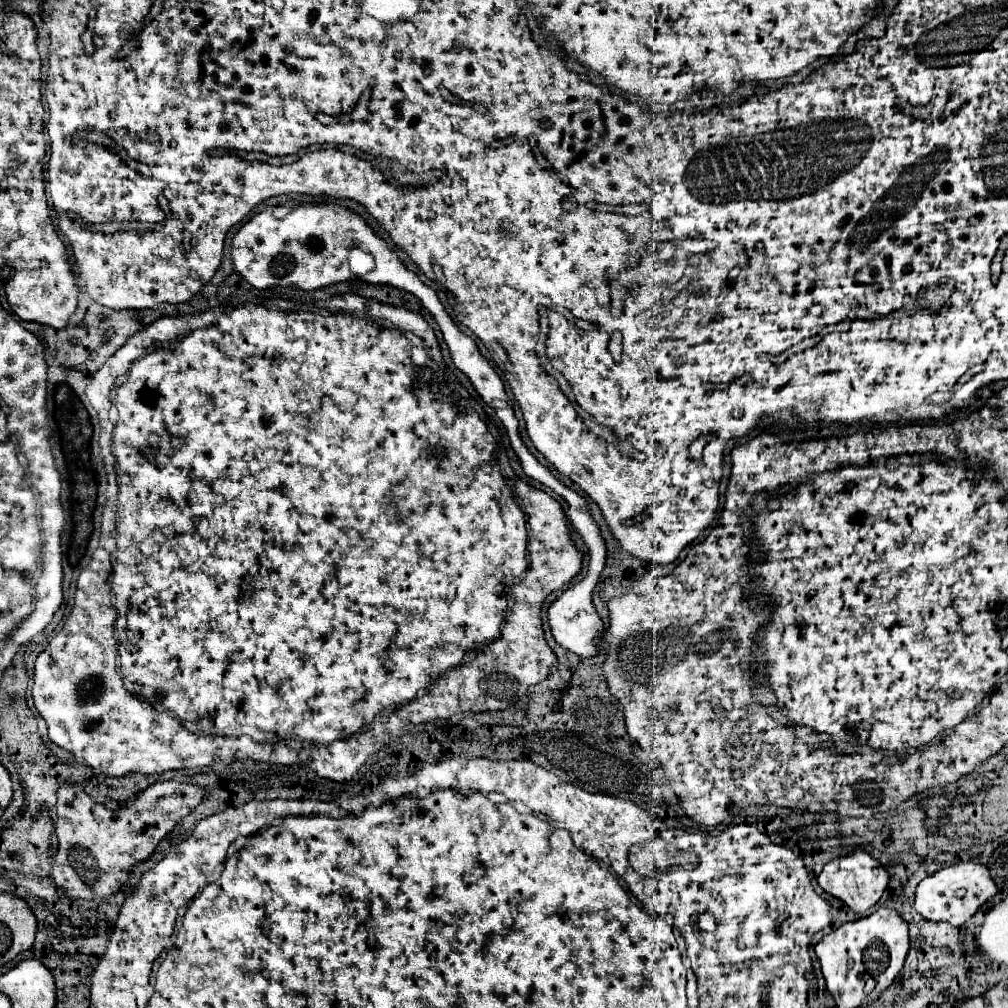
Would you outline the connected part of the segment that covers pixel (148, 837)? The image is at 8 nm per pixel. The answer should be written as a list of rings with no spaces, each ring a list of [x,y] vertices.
[[[156,781],[144,789],[128,807],[110,811],[92,801],[80,785],[62,785],[58,789],[56,805],[56,835],[58,853],[52,867],[56,885],[66,889],[70,899],[94,899],[112,895],[126,881],[132,865],[148,859],[154,847],[176,827],[176,823],[190,815],[202,801],[206,789],[178,781]]]

